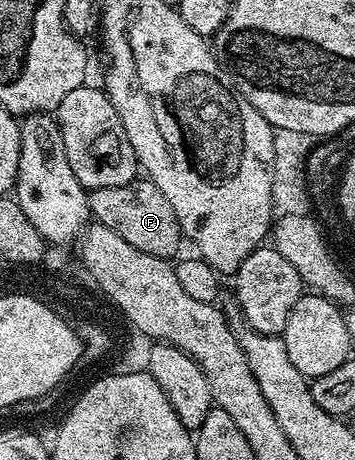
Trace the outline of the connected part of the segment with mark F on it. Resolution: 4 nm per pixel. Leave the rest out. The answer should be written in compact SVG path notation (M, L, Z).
M147 178L131 180L126 186L91 189L88 192L88 210L95 223L114 230L118 238L130 242L130 246L142 250L142 254L154 254L168 260L177 255L175 252L182 245L180 223L174 209L170 202L166 202L166 194L162 194L162 190Z

